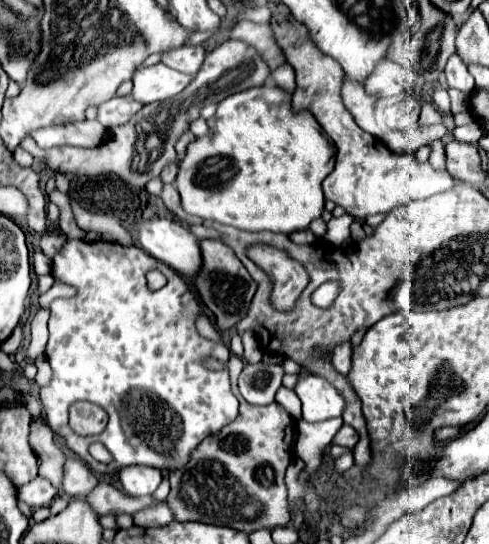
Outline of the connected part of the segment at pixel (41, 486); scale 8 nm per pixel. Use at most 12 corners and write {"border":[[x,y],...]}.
{"border":[[37,475],[19,487],[19,499],[33,509],[51,505],[57,489]]}

